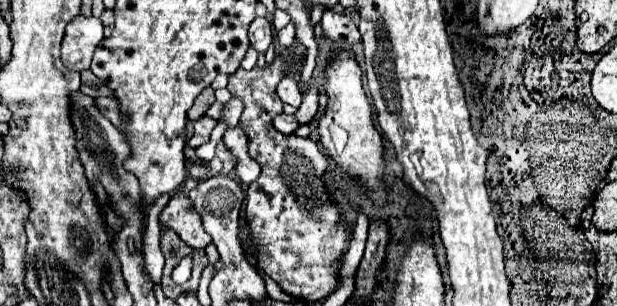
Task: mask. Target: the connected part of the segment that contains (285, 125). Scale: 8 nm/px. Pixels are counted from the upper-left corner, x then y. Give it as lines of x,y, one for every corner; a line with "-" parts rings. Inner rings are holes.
281,113
281,115
277,115
273,119
273,123
275,123
275,127
279,127
281,133
293,133
297,129
297,123
295,123
295,117
293,115

